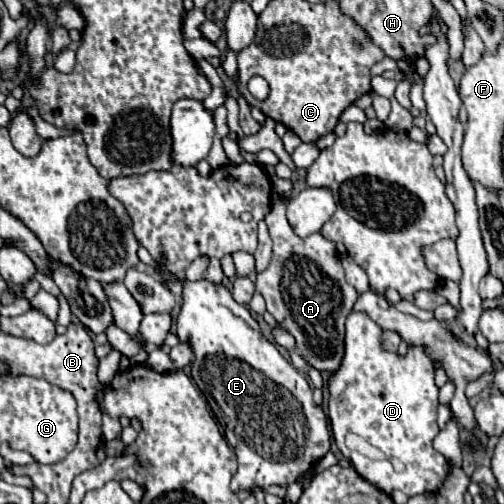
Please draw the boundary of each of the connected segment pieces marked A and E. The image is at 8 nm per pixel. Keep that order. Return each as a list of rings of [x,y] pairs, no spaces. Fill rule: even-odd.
[[[277,195],[265,223],[273,241],[273,259],[269,267],[257,275],[257,291],[265,297],[267,311],[285,325],[297,339],[297,349],[309,365],[317,371],[333,373],[343,357],[345,319],[357,301],[357,291],[345,281],[337,247],[321,233],[313,233],[305,239],[297,237],[285,219],[289,197]]]
[[[207,279],[195,283],[183,281],[183,305],[177,315],[177,335],[181,341],[191,343],[195,353],[195,361],[191,365],[193,381],[201,393],[205,393],[205,399],[221,423],[229,445],[237,449],[239,471],[231,481],[231,489],[235,493],[253,485],[291,485],[329,451],[327,417],[323,409],[315,405],[307,379],[275,349],[271,341],[267,341],[249,309],[239,305],[225,285],[213,285]]]

